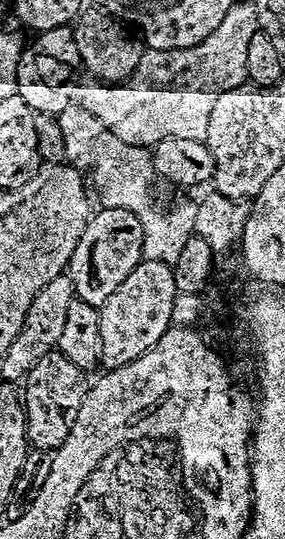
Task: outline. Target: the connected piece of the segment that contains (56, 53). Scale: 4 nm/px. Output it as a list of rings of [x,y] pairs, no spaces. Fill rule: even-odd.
[[[71,25],[39,31],[32,43],[20,51],[16,69],[16,94],[30,104],[40,116],[56,116],[74,102],[78,94],[76,81],[82,75],[82,63],[76,35]]]

